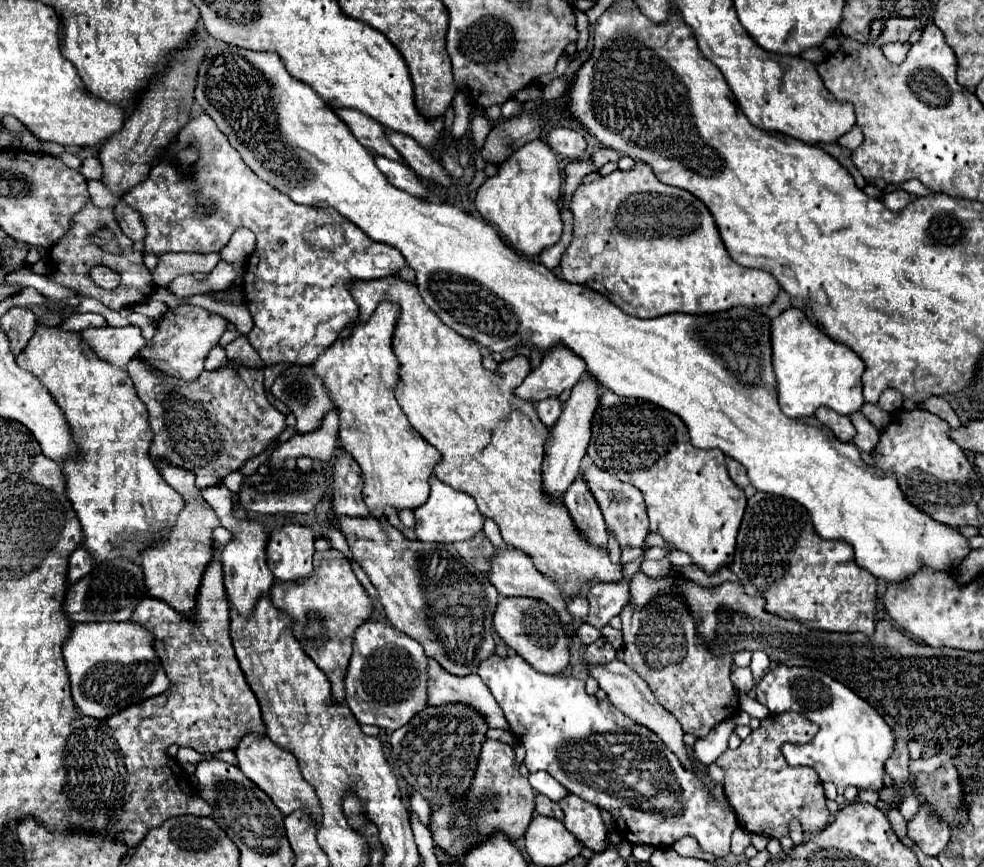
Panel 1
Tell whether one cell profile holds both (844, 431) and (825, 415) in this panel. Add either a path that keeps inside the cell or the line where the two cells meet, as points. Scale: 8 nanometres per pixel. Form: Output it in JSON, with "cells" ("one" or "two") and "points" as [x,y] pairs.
{"cells":"one","points":[[833,425]]}

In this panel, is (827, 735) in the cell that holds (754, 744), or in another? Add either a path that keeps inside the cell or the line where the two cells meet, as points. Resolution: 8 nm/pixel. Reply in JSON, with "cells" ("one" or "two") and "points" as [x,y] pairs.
{"cells":"two","points":[[806,718],[817,724],[817,727],[819,727],[818,733],[811,742],[803,746],[792,743],[783,745],[782,754],[787,760]]}

